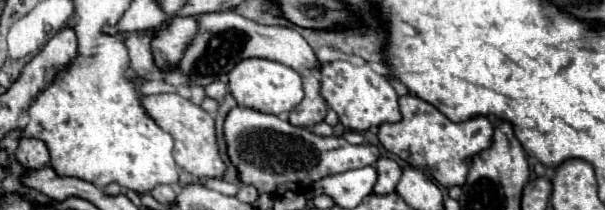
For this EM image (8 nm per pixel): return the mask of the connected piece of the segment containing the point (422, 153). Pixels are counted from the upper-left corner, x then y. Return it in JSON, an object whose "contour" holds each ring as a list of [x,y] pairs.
{"contour":[[[416,95],[400,97],[402,119],[398,123],[380,125],[380,143],[416,169],[424,169],[426,175],[436,179],[444,187],[464,185],[470,159],[492,145],[494,125],[488,117],[474,117],[464,123],[454,123],[442,115],[434,105],[422,101]]]}

